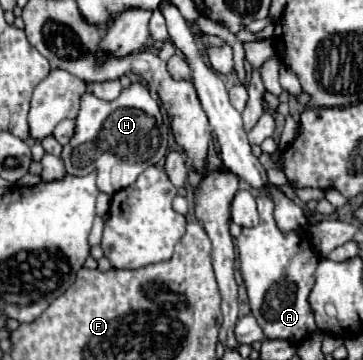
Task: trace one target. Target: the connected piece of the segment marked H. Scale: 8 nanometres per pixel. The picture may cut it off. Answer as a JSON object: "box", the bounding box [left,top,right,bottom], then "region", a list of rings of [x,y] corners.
{"box":[62,83,168,195],"region":[[[132,83],[128,89],[122,89],[120,97],[118,97],[118,99],[114,99],[114,101],[102,101],[102,99],[94,97],[92,93],[86,93],[86,97],[82,97],[82,107],[80,107],[80,113],[78,113],[78,117],[76,117],[74,135],[72,135],[70,143],[66,143],[66,145],[62,147],[62,161],[64,161],[66,173],[68,173],[68,175],[74,175],[74,177],[76,177],[76,175],[78,175],[78,177],[82,177],[82,175],[88,175],[88,173],[96,171],[96,173],[98,173],[98,189],[100,189],[102,193],[106,193],[106,195],[114,195],[116,191],[126,189],[128,185],[132,185],[132,183],[136,181],[136,177],[138,177],[142,171],[146,171],[150,165],[158,165],[158,163],[164,159],[166,149],[168,149],[168,127],[164,125],[164,119],[162,119],[162,113],[160,113],[158,103],[152,99],[150,91],[148,91],[142,83]]]}

